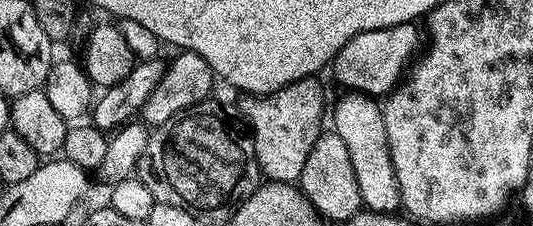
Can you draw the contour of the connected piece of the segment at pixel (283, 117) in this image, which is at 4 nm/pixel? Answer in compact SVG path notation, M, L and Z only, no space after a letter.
M308 78L306 80L295 80L292 84L287 84L283 88L278 88L275 92L268 92L265 96L253 96L250 94L242 97L243 101L240 102L239 108L243 111L245 119L251 123L251 136L255 139L255 156L253 152L253 160L259 163L259 168L264 172L268 181L282 180L284 182L298 181L301 170L305 170L305 158L309 158L309 150L313 150L313 146L317 142L317 138L324 131L325 125L325 108L323 112L323 84L319 81L319 78Z

